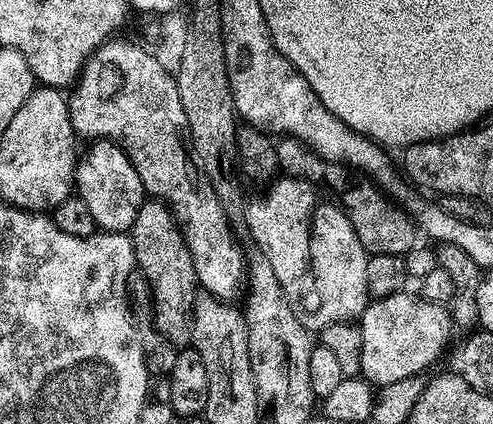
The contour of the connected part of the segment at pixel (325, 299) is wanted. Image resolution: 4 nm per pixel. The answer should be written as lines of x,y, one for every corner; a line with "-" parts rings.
336,203
317,212
317,232
313,232
313,268
317,268
317,292
321,297
312,305
313,313
303,323
310,333
344,320
353,322
371,303
367,290
367,262
369,256
359,242
351,222

